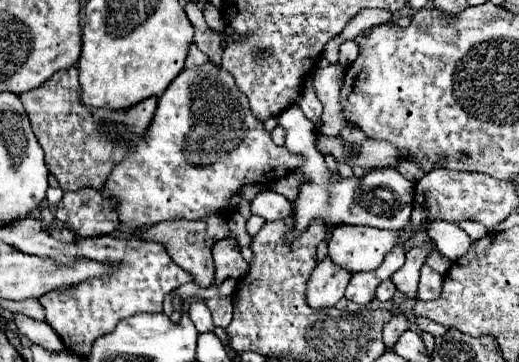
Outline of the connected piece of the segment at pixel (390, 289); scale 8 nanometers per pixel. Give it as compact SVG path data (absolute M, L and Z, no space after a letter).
M384 280L384 282L378 286L378 290L376 290L376 298L378 298L380 302L386 302L386 300L390 300L390 298L394 296L394 292L396 292L396 286L392 284L392 280Z

